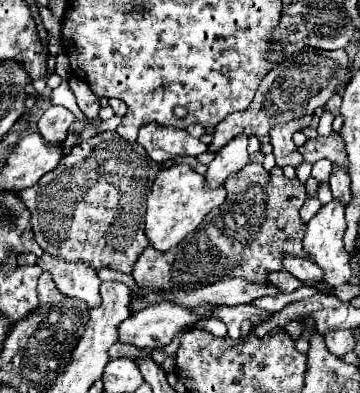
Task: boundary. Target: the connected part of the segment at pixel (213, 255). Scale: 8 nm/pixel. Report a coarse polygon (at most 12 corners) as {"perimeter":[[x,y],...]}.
{"perimeter":[[249,162],[227,204],[133,266],[151,292],[225,278],[265,282],[303,252],[307,192]]}

